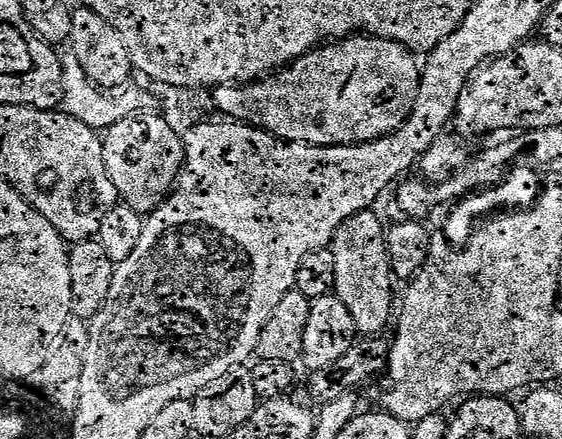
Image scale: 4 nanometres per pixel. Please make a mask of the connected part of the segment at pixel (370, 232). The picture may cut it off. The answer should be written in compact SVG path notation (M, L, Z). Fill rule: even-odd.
M373 210L361 211L340 225L334 234L332 250L334 252L334 285L333 294L348 305L348 313L352 313L352 321L356 321L358 335L362 337L378 337L386 326L392 323L390 306L395 306L394 286L396 280L390 270L390 258L386 248L387 228L382 227L380 220L374 216Z

